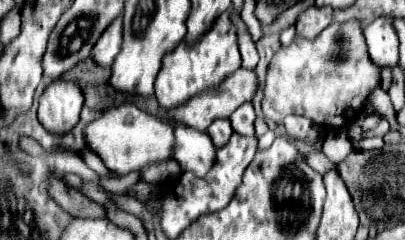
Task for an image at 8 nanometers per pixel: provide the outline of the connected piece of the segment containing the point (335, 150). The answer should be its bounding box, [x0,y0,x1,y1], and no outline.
[322,129,354,165]

